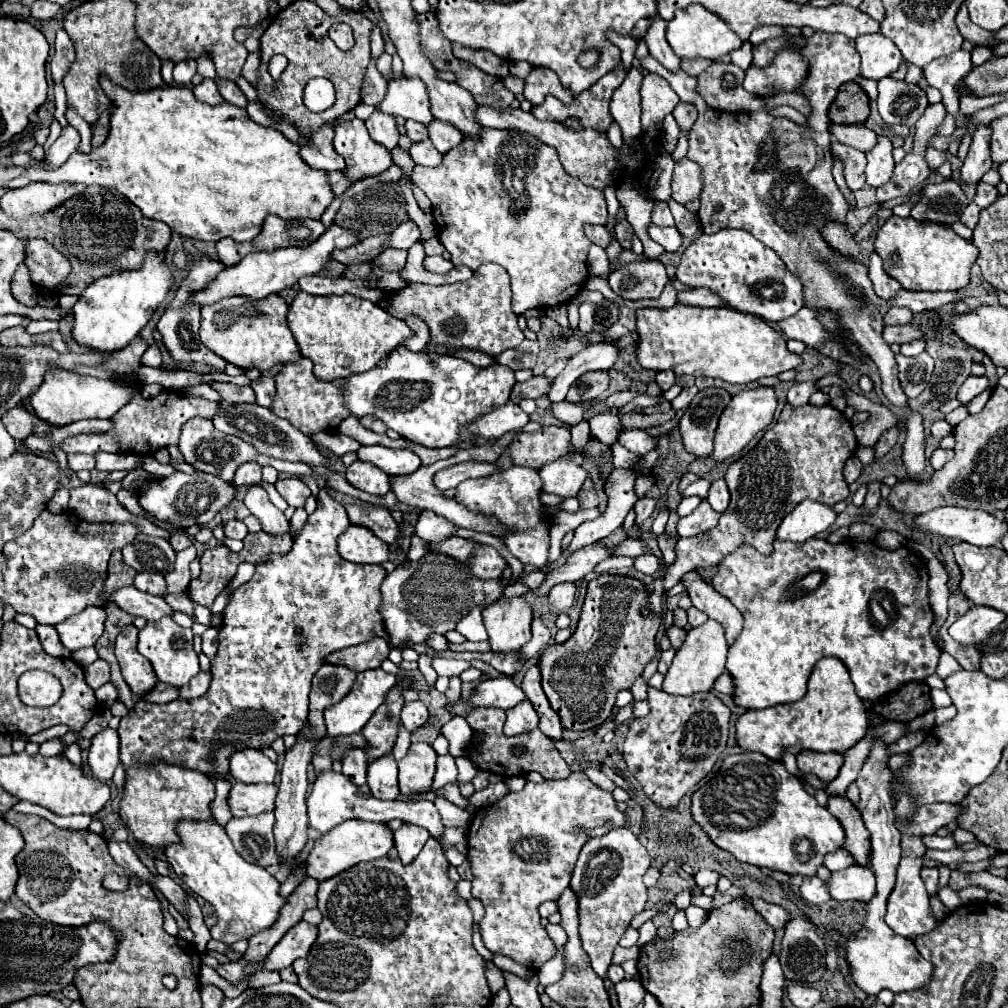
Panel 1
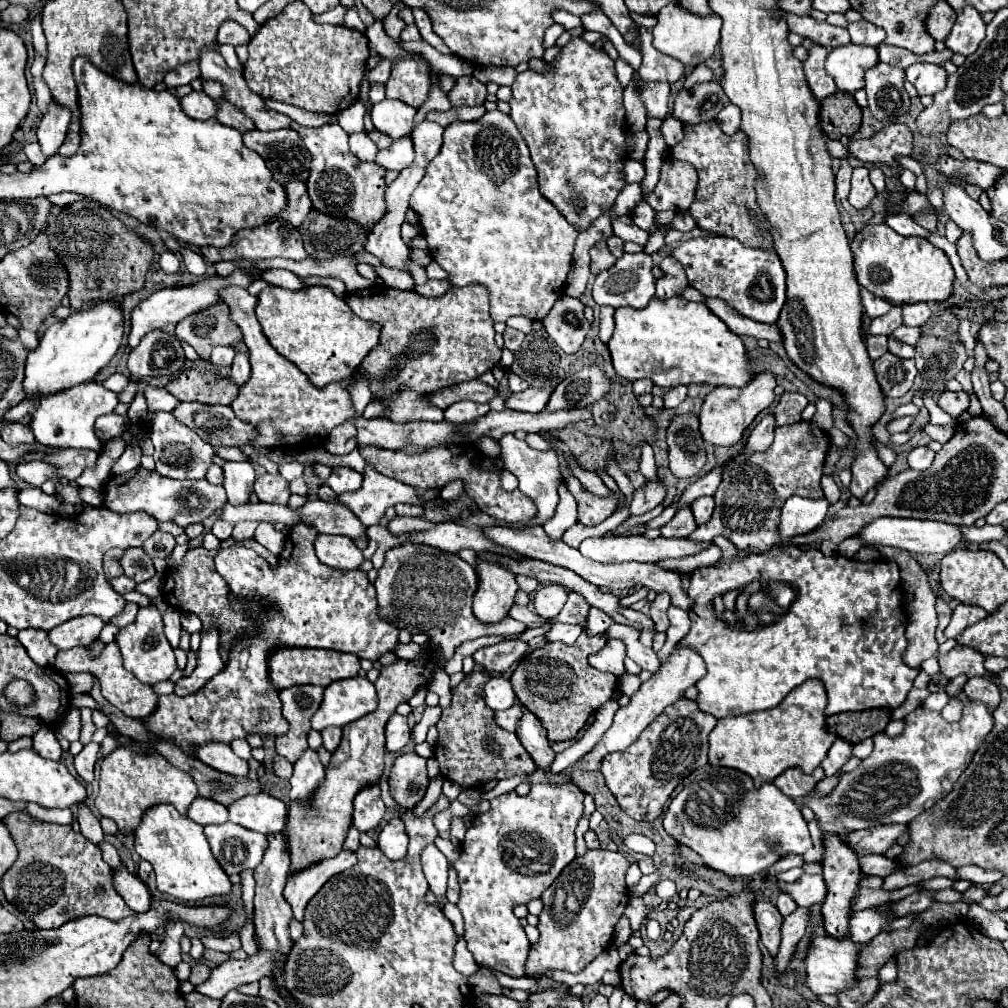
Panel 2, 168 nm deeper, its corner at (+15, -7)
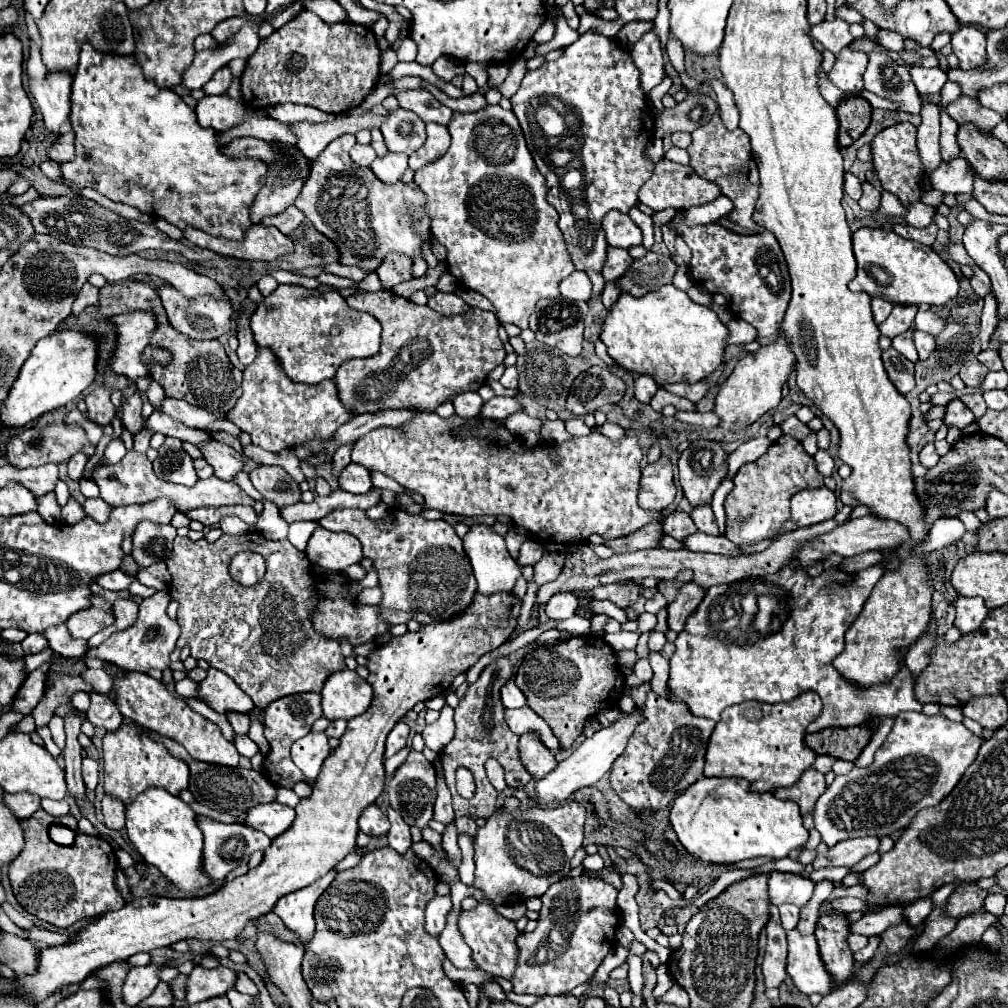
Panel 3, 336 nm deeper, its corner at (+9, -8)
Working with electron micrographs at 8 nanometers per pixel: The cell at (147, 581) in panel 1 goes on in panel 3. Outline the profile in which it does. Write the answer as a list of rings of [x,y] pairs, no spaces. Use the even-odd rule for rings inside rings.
[[[117,569],[117,571],[111,571],[111,573],[107,573],[107,575],[101,575],[99,579],[95,579],[95,583],[97,583],[99,587],[103,587],[103,589],[113,589],[113,591],[127,589],[131,581],[133,581],[133,577],[125,575],[125,573],[119,571],[119,569]]]

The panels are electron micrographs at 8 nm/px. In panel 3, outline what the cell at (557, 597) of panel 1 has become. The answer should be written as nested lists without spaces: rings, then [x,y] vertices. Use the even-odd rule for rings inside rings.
[[[557,593],[545,605],[545,613],[549,619],[573,617],[575,609],[577,609],[577,595],[573,593]]]

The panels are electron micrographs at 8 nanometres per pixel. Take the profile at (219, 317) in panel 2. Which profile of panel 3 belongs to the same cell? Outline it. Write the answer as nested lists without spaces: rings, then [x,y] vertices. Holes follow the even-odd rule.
[[[163,285],[157,289],[163,307],[167,311],[169,323],[179,331],[193,339],[219,339],[223,333],[231,331],[231,303],[227,299],[211,299],[211,297],[195,297],[187,299],[185,295],[179,295],[175,287]]]

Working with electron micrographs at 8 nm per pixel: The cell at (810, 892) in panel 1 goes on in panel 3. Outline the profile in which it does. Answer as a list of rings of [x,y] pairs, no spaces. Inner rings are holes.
[[[781,905],[781,907],[779,907],[779,915],[781,915],[781,925],[783,925],[785,931],[797,927],[799,907],[795,907],[795,905]]]

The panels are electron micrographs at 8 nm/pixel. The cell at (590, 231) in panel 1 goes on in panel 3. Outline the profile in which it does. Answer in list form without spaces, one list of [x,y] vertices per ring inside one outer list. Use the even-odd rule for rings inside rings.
[[[609,247],[607,249],[607,263],[603,267],[603,277],[607,281],[615,281],[631,267],[631,263],[633,263],[633,257],[629,255],[629,251],[617,249],[617,247]]]

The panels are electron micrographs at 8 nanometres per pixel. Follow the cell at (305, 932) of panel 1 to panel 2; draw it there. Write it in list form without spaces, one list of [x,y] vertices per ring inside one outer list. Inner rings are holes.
[[[259,950],[247,960],[227,960],[221,966],[215,966],[209,980],[195,986],[195,990],[209,998],[223,998],[229,990],[235,990],[241,984],[259,982],[265,976],[273,978],[273,958],[269,958],[265,950]]]

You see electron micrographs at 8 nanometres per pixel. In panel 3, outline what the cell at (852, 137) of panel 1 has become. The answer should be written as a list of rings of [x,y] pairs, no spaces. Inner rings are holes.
[[[897,123],[881,131],[873,139],[871,147],[873,147],[873,167],[881,181],[881,187],[897,195],[905,207],[909,207],[913,201],[919,201],[923,193],[921,179],[925,171],[919,157],[919,149],[917,149],[917,129],[911,123]]]

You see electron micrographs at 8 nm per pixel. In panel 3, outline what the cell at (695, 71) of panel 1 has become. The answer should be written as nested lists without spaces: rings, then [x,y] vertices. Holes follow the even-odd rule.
[[[647,31],[631,49],[631,57],[635,65],[641,71],[641,87],[645,93],[649,93],[655,85],[663,81],[665,65],[661,55],[661,43],[659,37],[653,31]]]

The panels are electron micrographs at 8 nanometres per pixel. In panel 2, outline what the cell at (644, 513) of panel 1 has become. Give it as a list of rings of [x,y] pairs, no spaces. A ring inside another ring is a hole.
[[[647,482],[643,488],[635,490],[633,500],[629,504],[629,514],[631,516],[641,516],[649,510],[653,510],[659,502],[665,498],[665,488],[661,482]]]

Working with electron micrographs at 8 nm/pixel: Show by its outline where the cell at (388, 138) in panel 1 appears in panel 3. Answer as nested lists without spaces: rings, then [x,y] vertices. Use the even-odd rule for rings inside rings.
[[[359,143],[349,151],[349,155],[357,167],[369,167],[373,163],[373,159],[377,157],[371,145],[359,145]]]

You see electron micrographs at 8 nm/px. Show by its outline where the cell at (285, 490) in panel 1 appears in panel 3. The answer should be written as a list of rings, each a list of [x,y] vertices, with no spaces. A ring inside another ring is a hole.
[[[259,465],[249,473],[253,487],[277,507],[293,505],[301,499],[301,489],[293,477],[277,465]]]

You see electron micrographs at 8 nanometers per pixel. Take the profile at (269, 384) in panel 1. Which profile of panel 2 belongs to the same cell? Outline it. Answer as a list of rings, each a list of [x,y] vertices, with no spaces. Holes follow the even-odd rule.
[[[237,354],[235,360],[233,360],[233,366],[231,366],[231,372],[227,376],[229,382],[233,382],[237,386],[243,386],[249,380],[249,374],[251,374],[249,356],[247,354]]]

